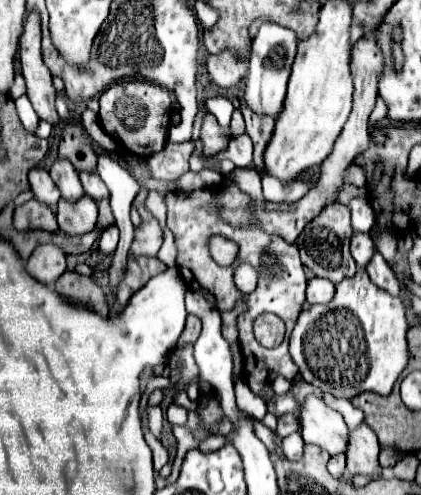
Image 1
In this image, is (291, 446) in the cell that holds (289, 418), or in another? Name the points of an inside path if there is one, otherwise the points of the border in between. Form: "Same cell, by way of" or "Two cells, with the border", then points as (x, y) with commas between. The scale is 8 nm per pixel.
Two cells, with the border (280, 441), (284, 440), (286, 437), (289, 437), (292, 433), (299, 431)

